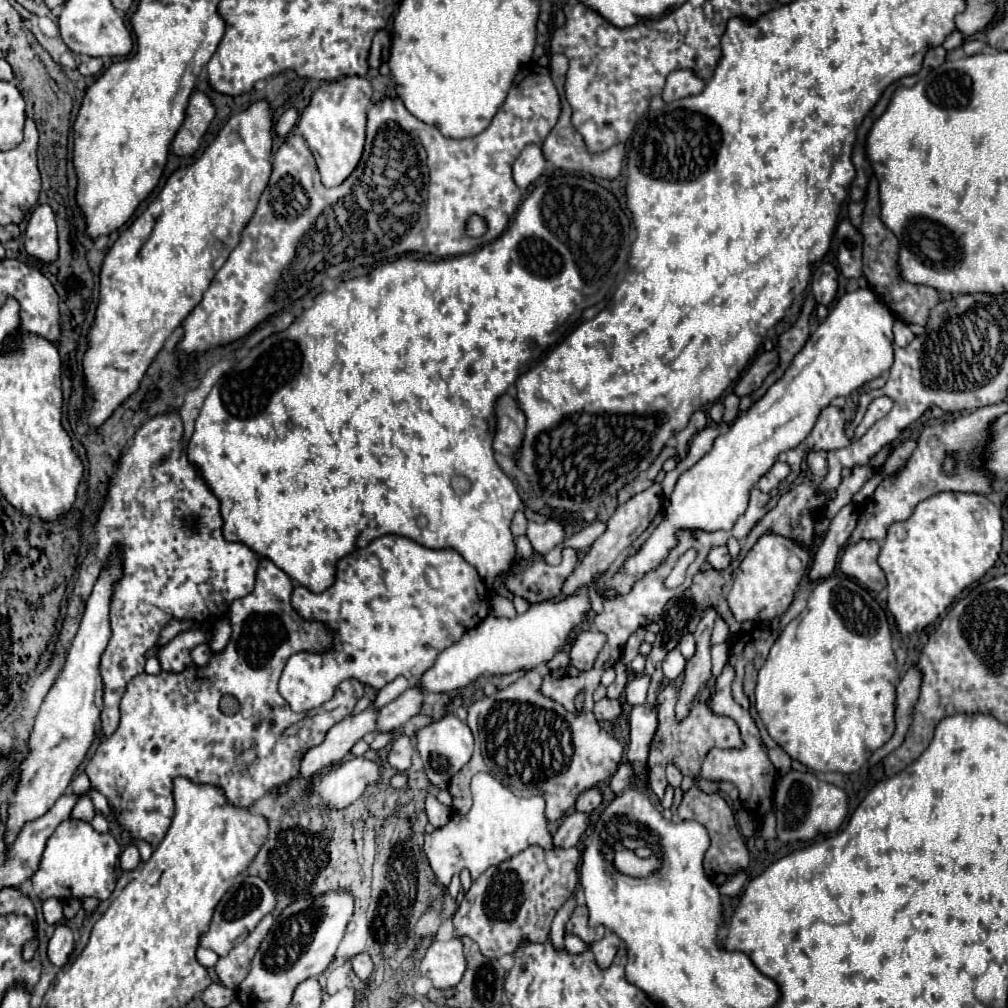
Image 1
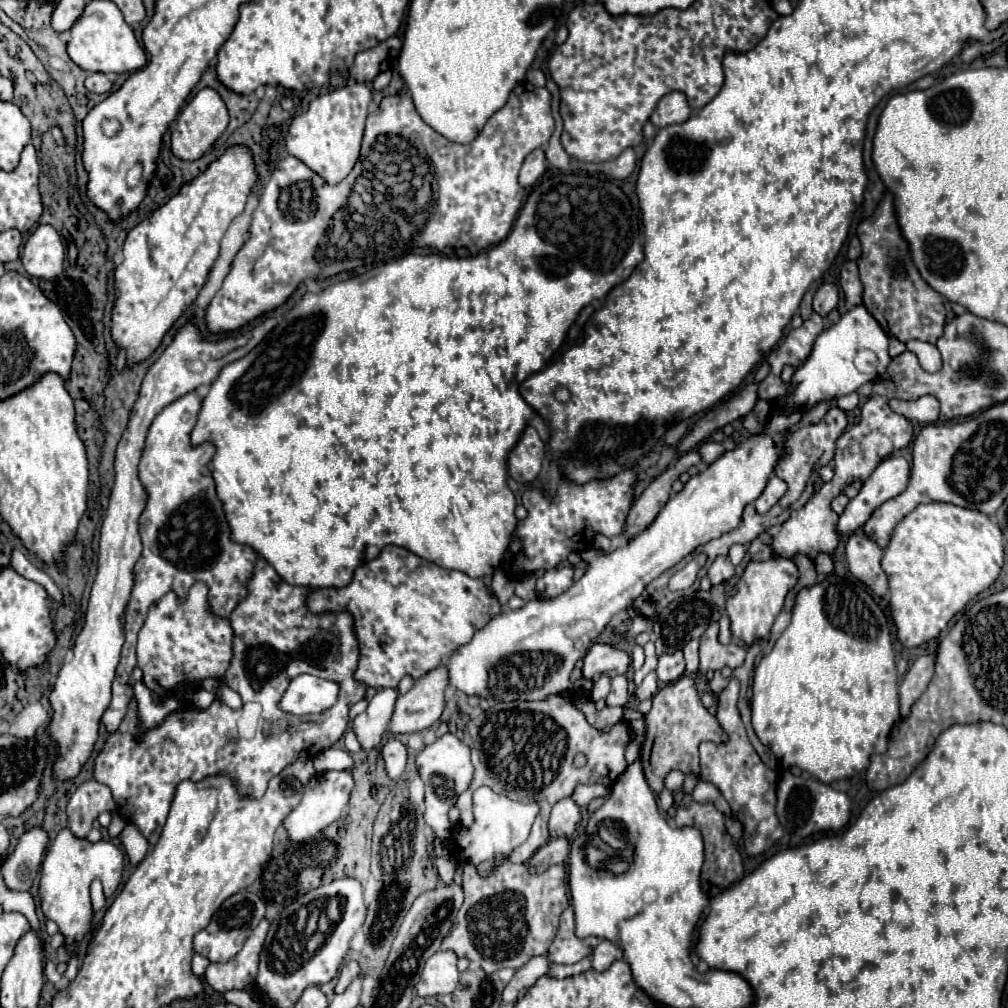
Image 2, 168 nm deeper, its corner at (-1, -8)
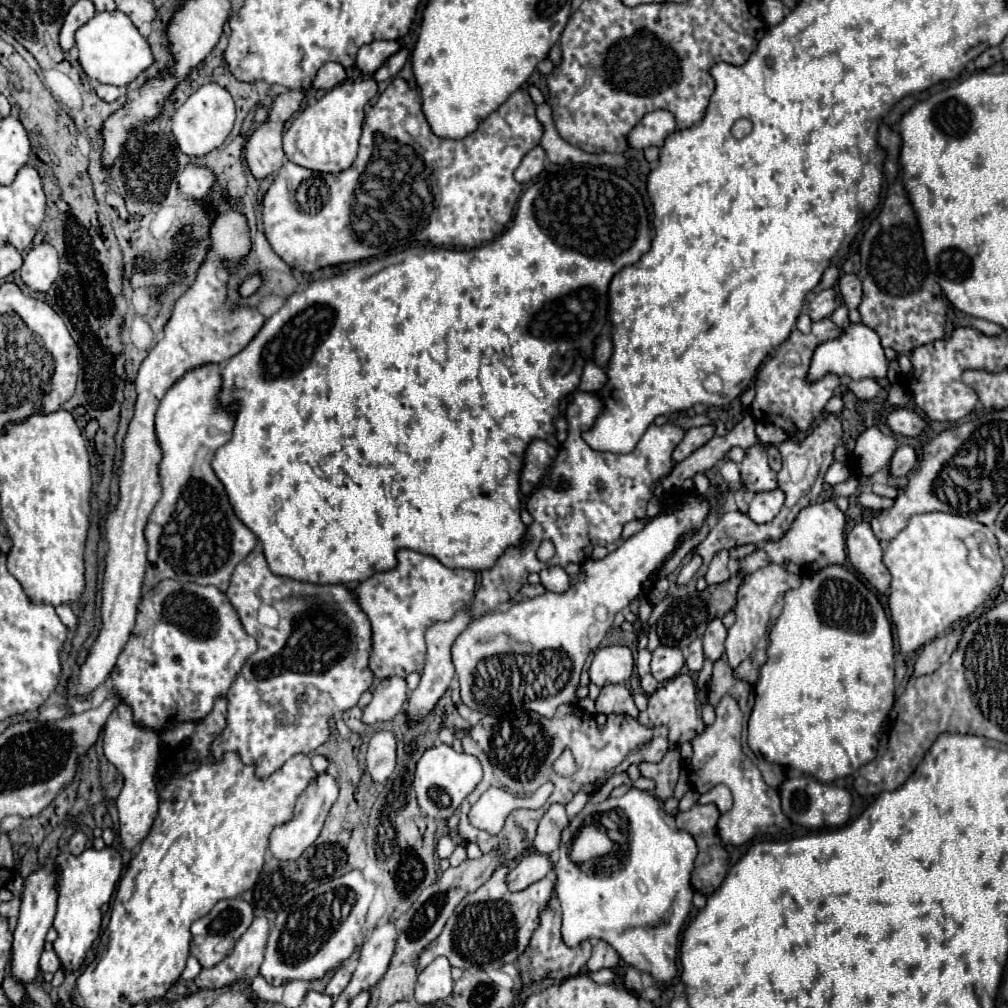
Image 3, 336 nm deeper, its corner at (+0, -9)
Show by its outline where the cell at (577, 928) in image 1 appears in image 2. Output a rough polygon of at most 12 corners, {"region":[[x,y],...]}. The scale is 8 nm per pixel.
{"region":[[574,910],[560,916],[558,934],[548,948],[550,962],[574,964],[592,954],[580,940]]}

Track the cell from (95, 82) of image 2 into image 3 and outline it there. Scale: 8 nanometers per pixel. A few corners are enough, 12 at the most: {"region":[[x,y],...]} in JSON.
{"region":[[99,85],[97,93],[103,101],[119,99],[125,89],[113,85]]}

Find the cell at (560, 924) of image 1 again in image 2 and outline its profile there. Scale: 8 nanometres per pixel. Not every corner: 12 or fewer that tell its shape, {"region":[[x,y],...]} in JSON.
{"region":[[548,954],[530,958],[506,984],[504,1002],[514,1004],[552,966]]}

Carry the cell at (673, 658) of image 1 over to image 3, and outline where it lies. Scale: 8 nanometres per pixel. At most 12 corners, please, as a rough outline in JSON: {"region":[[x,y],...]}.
{"region":[[677,647],[653,651],[651,673],[657,681],[679,675],[685,657]]}

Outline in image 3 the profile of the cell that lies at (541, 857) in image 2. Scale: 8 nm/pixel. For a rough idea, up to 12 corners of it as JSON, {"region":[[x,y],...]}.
{"region":[[529,851],[507,875],[509,891],[523,891],[551,873],[551,859]]}

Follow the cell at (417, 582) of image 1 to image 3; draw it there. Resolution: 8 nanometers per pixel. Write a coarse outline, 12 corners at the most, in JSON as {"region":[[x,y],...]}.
{"region":[[401,549],[353,589],[379,679],[421,673],[427,627],[475,595],[475,571]]}

